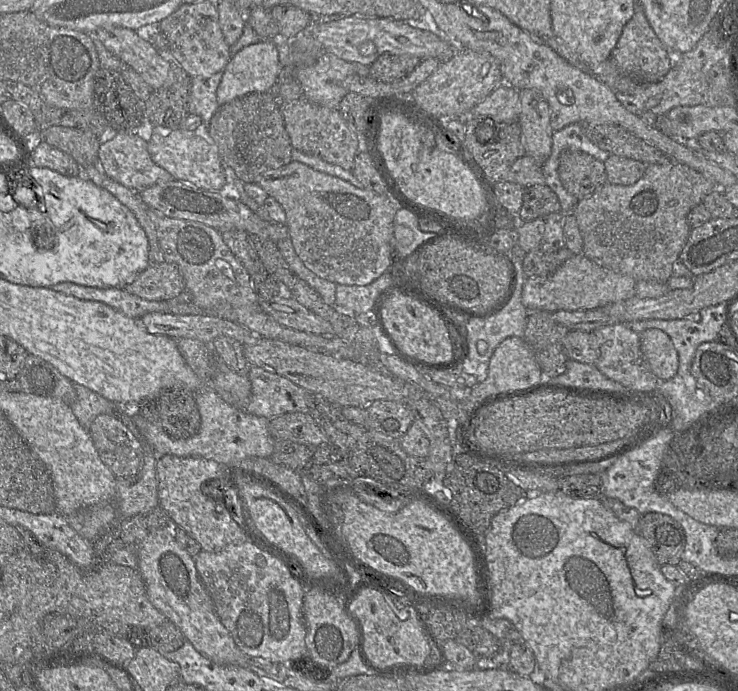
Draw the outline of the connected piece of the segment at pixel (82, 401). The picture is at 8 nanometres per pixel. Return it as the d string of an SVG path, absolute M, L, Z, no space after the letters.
M74 383L76 391L76 401L71 404L71 408L80 424L90 430L94 419L101 414L112 415L117 411L117 403L107 400L91 389Z

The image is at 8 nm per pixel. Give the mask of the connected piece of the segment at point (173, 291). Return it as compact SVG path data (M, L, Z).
M166 261L149 265L124 288L151 301L171 300L186 292L185 280L178 266Z

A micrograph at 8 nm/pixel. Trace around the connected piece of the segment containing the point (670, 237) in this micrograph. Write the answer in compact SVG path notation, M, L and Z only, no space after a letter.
M670 159L669 162L648 164L644 175L633 185L605 183L593 194L579 200L571 212L583 238L582 255L636 281L667 282L672 276L672 265L679 258L691 230L687 222L688 212L715 188L714 182L702 173Z

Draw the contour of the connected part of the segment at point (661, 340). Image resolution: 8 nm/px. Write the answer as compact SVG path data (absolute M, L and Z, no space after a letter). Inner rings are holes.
M655 328L639 333L640 350L651 371L660 380L673 378L679 367L679 355L670 337Z

